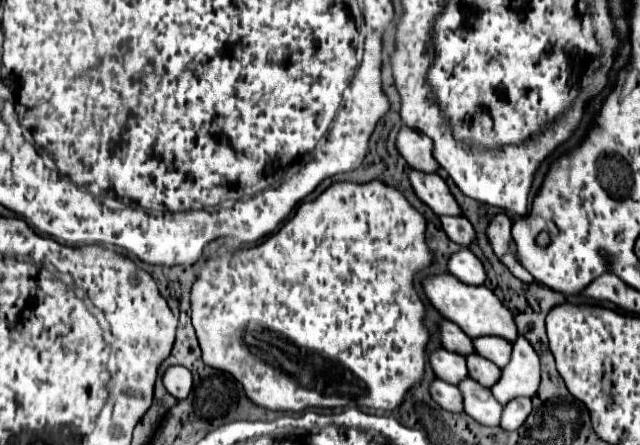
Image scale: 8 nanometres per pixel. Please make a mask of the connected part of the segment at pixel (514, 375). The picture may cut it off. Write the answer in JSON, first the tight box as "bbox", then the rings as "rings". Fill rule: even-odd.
{"bbox":[492,336,540,406],"rings":[[[520,336],[514,342],[512,360],[502,370],[500,382],[492,386],[492,394],[502,406],[506,406],[514,398],[522,396],[532,398],[538,392],[538,386],[540,386],[540,358],[530,346],[530,342]]]}

